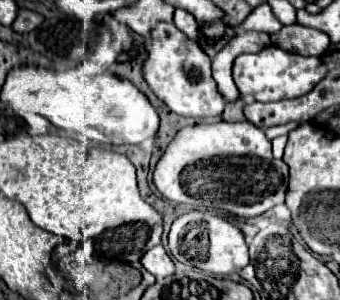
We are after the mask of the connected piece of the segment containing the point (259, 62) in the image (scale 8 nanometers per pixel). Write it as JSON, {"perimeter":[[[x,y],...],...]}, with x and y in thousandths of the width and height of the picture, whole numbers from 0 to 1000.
{"perimeter":[[[788,153],[753,180],[706,180],[682,220],[682,260],[712,320],[741,320],[759,340],[812,340],[906,313],[947,260],[953,213],[929,187],[853,180],[818,153]]]}

